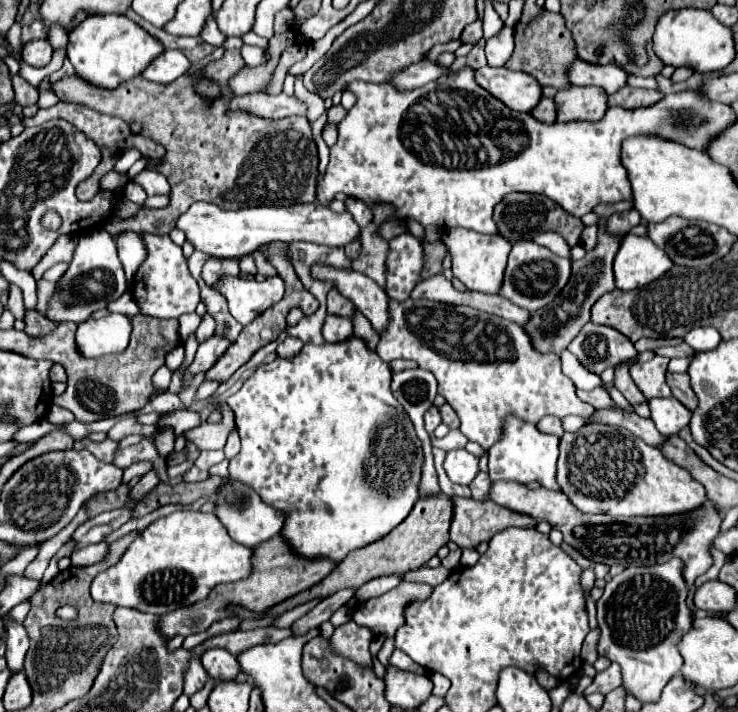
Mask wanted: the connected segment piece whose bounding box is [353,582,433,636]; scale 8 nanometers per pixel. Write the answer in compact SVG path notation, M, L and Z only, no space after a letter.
M401 582L393 590L361 602L353 612L353 620L367 626L375 636L395 636L397 628L405 624L405 604L409 600L425 600L431 590L433 588L427 584Z

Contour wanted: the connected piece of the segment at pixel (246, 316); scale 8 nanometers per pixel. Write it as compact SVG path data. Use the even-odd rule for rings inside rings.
M269 276L263 282L243 280L243 278L223 278L219 284L221 294L229 302L231 316L247 326L269 306L277 304L283 298L283 280L281 276Z

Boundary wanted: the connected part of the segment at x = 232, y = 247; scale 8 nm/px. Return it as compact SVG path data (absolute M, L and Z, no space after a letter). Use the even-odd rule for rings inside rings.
M195 202L187 212L183 212L175 228L185 232L187 242L209 256L245 256L257 250L257 246L267 242L315 242L325 246L345 246L351 240L359 238L359 226L349 212L337 214L329 208L321 208L321 204L295 204L295 206L273 206L273 208L243 208L241 212L221 210L215 204Z

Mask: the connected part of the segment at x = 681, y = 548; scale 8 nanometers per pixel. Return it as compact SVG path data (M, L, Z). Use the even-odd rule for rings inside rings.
M493 482L491 500L513 512L527 514L537 522L545 520L563 534L563 542L579 550L591 562L601 562L607 566L621 564L629 566L653 566L661 564L671 556L679 556L685 562L685 580L689 584L689 602L695 592L695 578L707 572L713 564L711 546L713 538L721 530L721 512L709 500L695 510L671 516L635 516L635 518L613 518L609 514L585 514L577 510L563 492L555 490L529 490L523 484L513 482Z

